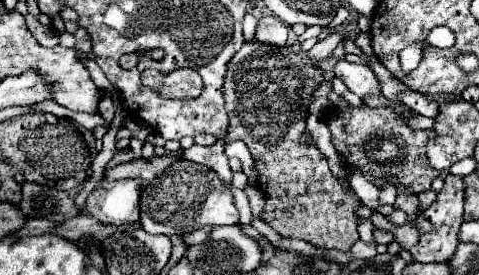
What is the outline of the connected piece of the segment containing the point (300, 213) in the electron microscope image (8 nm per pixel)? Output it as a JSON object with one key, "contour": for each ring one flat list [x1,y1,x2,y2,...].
{"contour":[[257,40,243,42,241,50,229,62,225,84,223,84,223,98,225,108,229,114,229,132,225,144,233,140,241,140,247,144,257,170,257,188,265,194,265,210,263,220,283,238,299,238,311,242,321,248,335,248,341,252,349,252,351,246,359,240,357,234,357,208,363,202,355,196,351,188,347,188,347,180,337,178,327,164,327,158,315,148,301,140,305,134,305,120,309,116,309,106,313,102,315,90,323,82,323,72,317,64,309,58,307,52,299,48,273,48,271,44,261,44]]}

